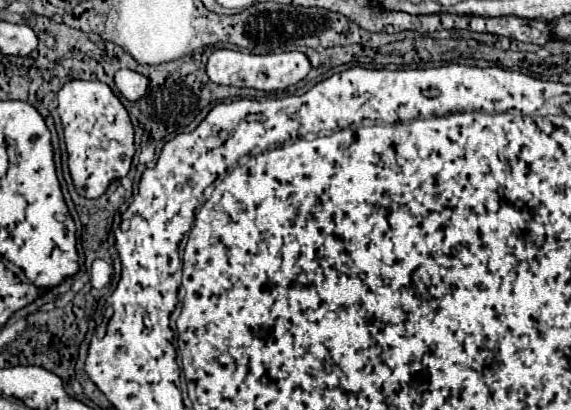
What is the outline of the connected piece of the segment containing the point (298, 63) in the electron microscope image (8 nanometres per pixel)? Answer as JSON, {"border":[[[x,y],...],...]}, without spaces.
{"border":[[[220,49],[214,51],[208,59],[206,71],[210,71],[210,79],[220,85],[232,85],[232,87],[248,87],[260,91],[283,91],[302,81],[310,71],[310,61],[304,53],[270,53],[270,55],[252,55],[242,51],[230,51]]]}

